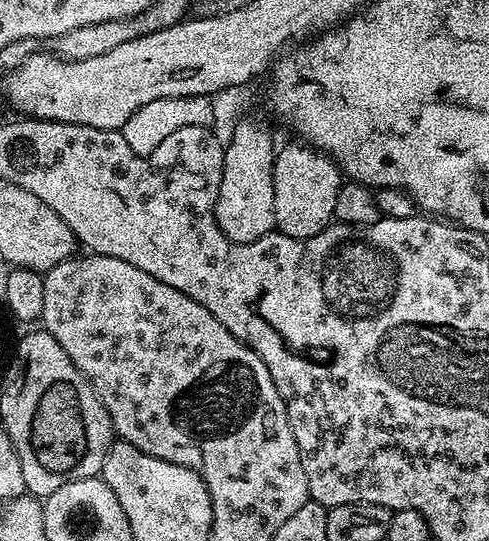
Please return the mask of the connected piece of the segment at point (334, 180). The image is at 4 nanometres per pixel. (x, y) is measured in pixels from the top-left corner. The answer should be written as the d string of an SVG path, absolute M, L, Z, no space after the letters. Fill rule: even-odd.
M304 142L289 143L276 152L273 161L275 227L281 234L296 239L315 237L334 222L335 197L343 182L343 172L330 155Z

